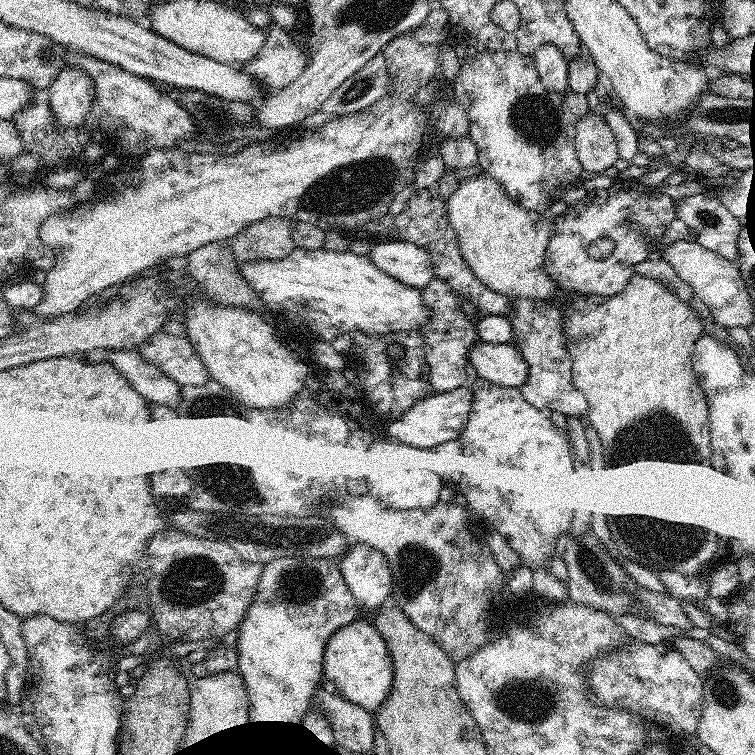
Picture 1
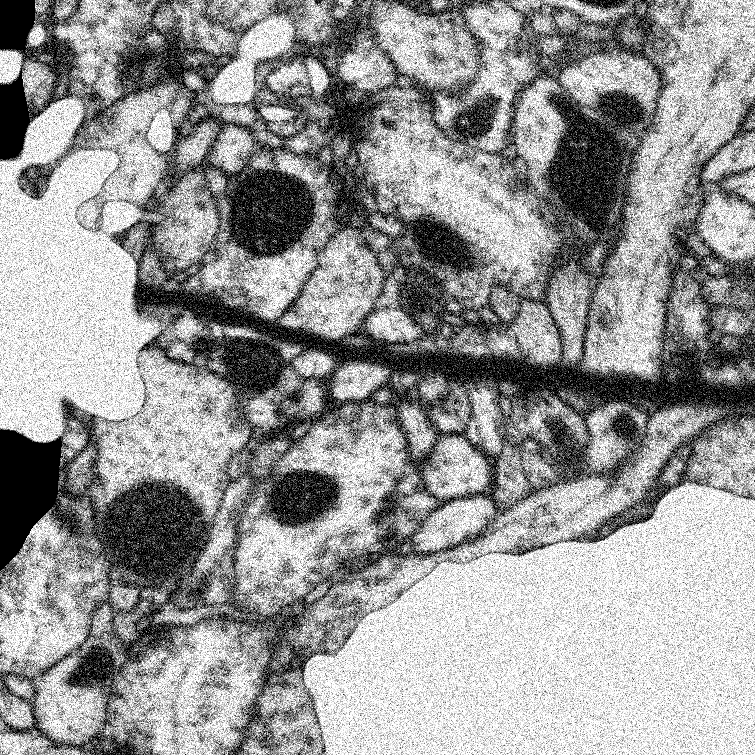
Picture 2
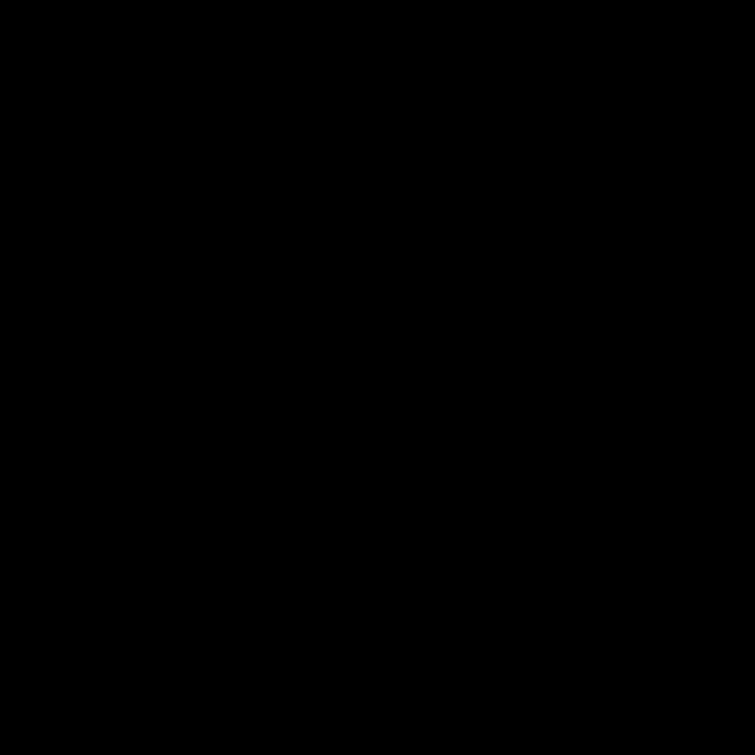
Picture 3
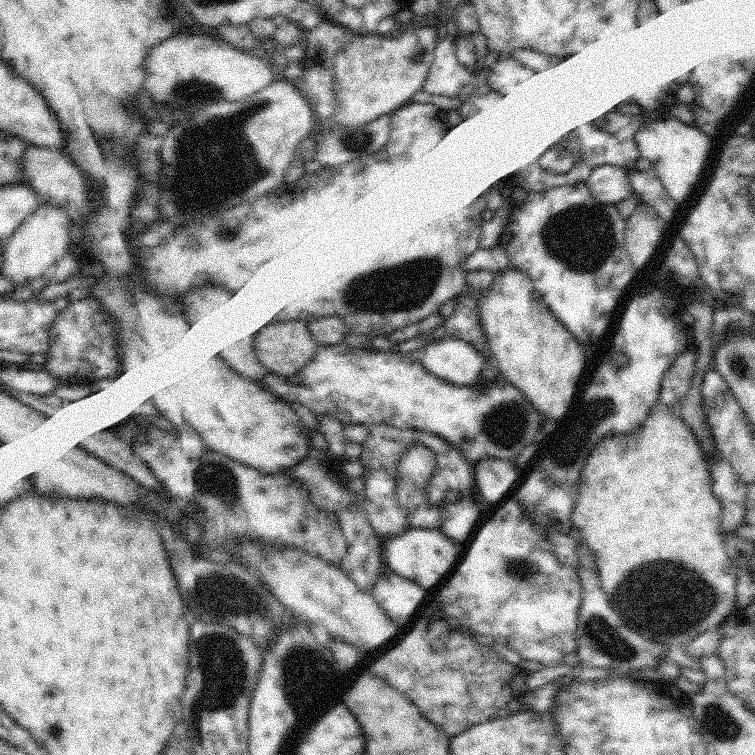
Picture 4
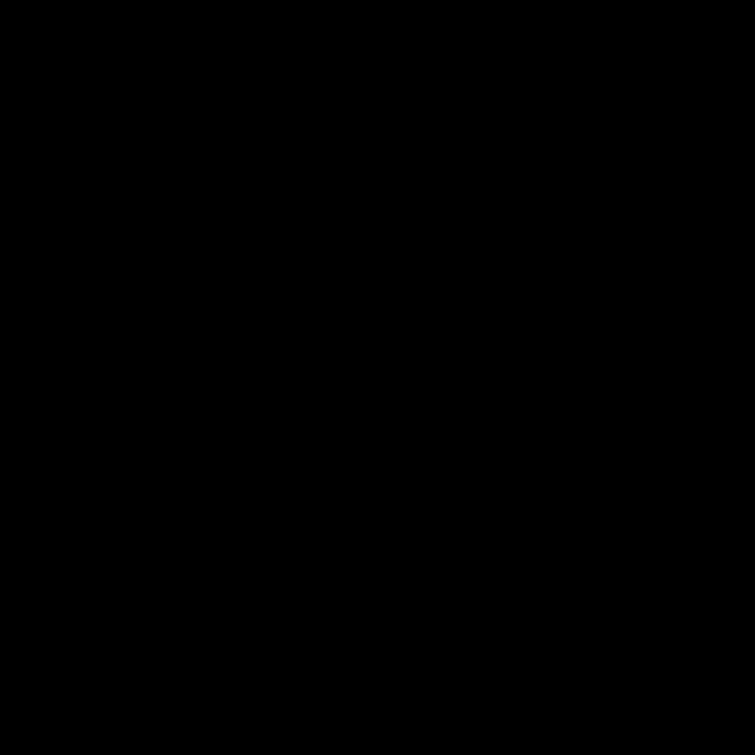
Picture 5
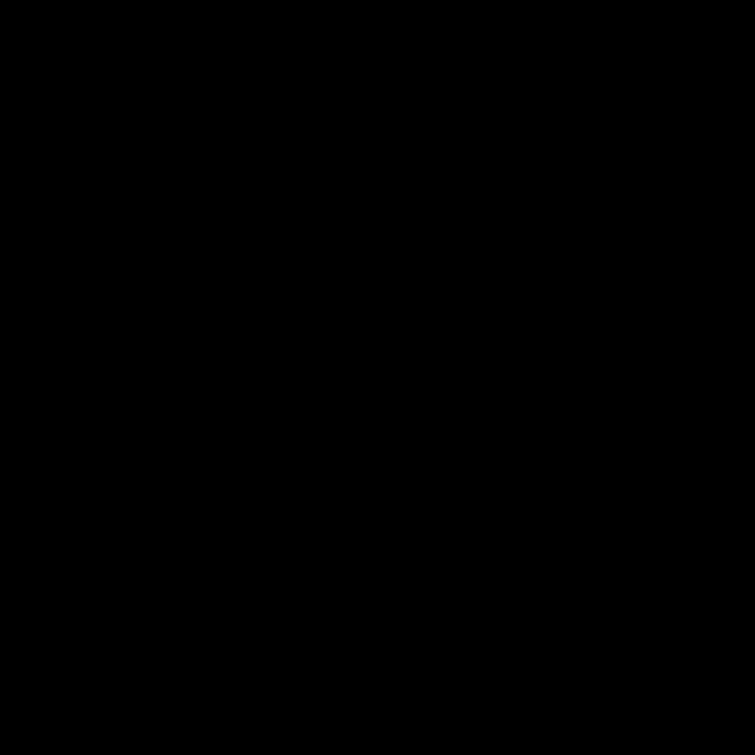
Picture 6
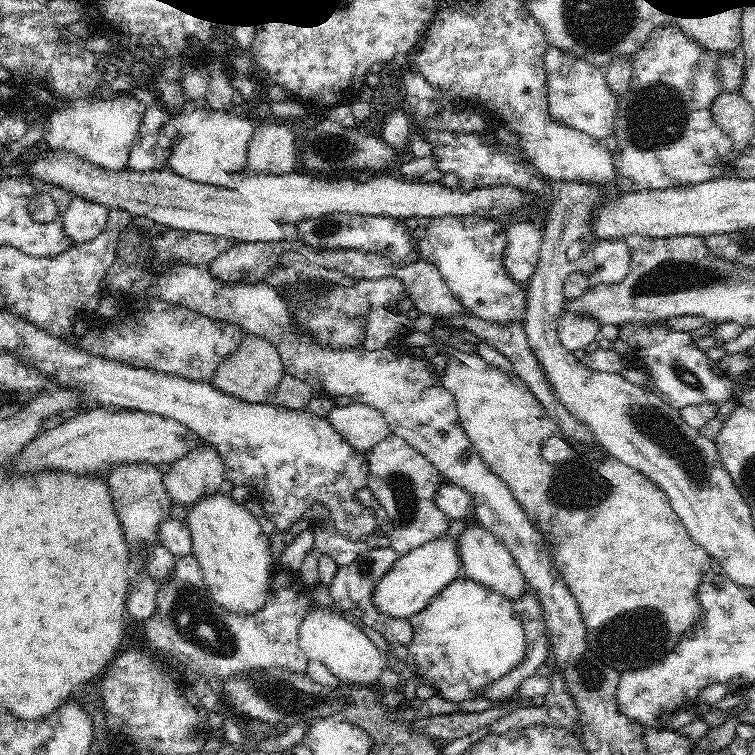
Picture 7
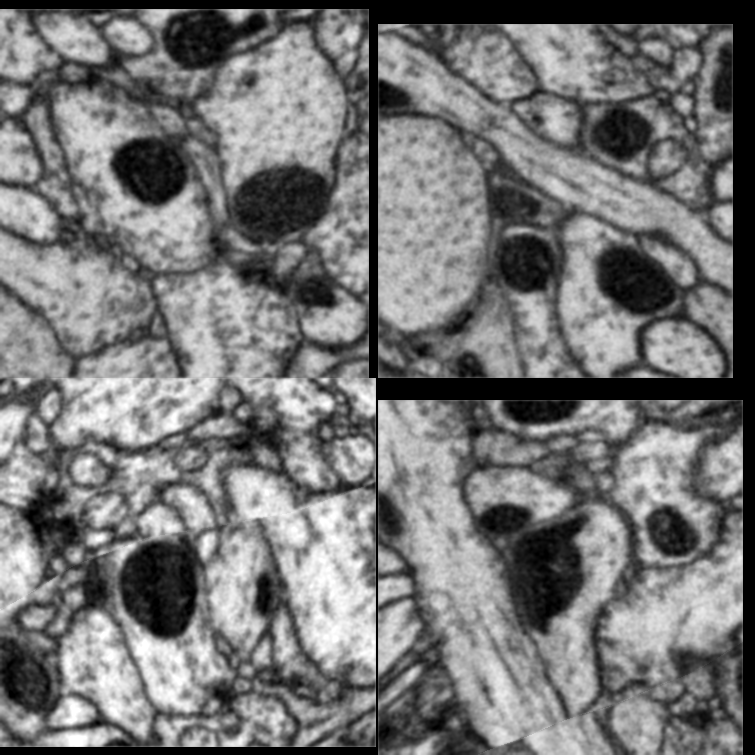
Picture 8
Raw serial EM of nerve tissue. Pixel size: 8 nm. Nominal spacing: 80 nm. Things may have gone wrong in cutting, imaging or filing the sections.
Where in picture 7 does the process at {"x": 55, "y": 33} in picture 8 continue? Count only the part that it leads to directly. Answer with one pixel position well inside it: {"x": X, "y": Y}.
{"x": 486, "y": 560}

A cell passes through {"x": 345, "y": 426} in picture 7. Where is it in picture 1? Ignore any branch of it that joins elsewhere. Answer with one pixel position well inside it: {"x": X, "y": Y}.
{"x": 407, "y": 263}

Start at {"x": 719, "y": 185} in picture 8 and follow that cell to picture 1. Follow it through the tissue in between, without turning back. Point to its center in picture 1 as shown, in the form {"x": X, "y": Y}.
{"x": 440, "y": 419}

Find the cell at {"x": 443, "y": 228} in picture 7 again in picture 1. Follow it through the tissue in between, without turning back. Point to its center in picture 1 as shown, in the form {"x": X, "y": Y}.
{"x": 532, "y": 140}

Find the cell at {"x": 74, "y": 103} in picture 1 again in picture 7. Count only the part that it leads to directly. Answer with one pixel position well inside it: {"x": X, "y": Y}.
{"x": 83, "y": 220}

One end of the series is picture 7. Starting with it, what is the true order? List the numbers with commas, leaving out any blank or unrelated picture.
7, 1, 4, 2, 8

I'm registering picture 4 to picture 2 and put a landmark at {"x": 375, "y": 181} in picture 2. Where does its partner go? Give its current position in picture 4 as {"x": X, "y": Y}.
{"x": 476, "y": 228}

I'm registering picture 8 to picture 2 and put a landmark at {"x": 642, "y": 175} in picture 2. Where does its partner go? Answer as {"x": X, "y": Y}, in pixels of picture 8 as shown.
{"x": 484, "y": 570}

